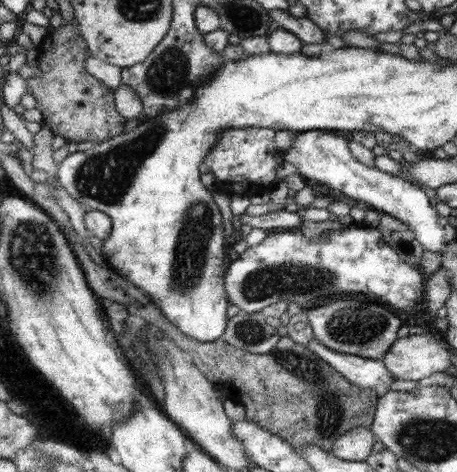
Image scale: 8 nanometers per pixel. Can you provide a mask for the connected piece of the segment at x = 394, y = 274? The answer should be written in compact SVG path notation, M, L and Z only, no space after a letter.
M360 223L310 238L301 230L274 232L230 262L224 281L229 301L247 313L260 312L281 300L296 302L306 311L337 299L361 299L365 295L374 304L385 303L397 312L403 311L401 315L413 317L413 309L421 303L421 279L421 269L405 263L397 251L383 241L379 230Z

